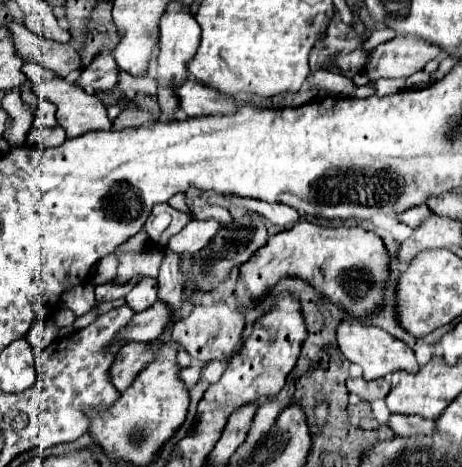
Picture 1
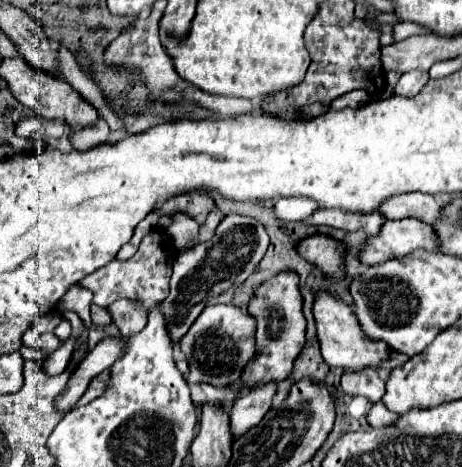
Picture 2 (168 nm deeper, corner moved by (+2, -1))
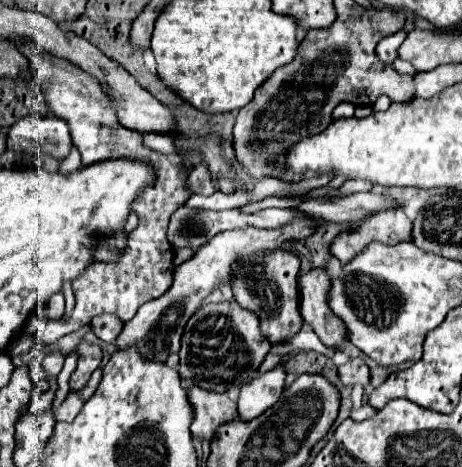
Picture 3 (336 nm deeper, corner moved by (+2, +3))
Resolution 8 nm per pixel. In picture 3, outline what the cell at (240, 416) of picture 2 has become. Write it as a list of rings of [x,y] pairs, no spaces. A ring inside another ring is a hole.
[[[278,364],[274,370],[256,376],[252,382],[242,386],[240,398],[238,398],[238,414],[242,420],[254,420],[264,410],[274,406],[284,390],[284,366]]]

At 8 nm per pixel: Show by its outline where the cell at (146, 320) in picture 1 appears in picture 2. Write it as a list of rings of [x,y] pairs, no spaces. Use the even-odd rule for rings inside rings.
[[[104,338],[100,344],[96,344],[96,348],[88,352],[88,356],[76,366],[76,372],[72,372],[68,388],[64,388],[64,392],[60,392],[60,396],[56,398],[56,408],[60,408],[60,412],[64,414],[72,410],[80,396],[86,392],[90,380],[102,370],[108,370],[118,360],[120,352],[124,350],[124,344],[126,338]]]

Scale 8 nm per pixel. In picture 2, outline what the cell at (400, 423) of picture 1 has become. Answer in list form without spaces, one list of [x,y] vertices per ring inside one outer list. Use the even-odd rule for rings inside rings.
[[[376,402],[374,406],[372,406],[372,410],[366,414],[366,420],[368,420],[368,424],[370,426],[374,426],[374,428],[388,428],[388,426],[392,426],[394,422],[396,422],[396,414],[392,414],[390,410],[386,410],[386,406],[382,404],[382,402]]]

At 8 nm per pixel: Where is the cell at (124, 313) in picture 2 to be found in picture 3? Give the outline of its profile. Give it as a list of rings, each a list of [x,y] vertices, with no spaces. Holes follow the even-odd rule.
[[[100,314],[96,318],[92,318],[92,330],[94,334],[104,340],[104,342],[116,342],[116,338],[120,336],[122,328],[124,328],[124,322],[120,318],[116,318],[114,314]]]

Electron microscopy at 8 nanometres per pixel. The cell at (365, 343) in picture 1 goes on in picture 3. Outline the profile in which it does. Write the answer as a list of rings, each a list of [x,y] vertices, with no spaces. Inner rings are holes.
[[[314,268],[308,274],[302,274],[298,278],[300,284],[300,312],[304,322],[312,324],[318,338],[328,346],[338,350],[338,344],[348,340],[348,330],[344,326],[344,320],[340,320],[330,304],[330,278],[324,268]]]

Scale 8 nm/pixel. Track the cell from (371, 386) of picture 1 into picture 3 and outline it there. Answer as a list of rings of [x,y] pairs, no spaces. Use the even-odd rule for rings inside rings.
[[[354,358],[354,360],[346,362],[346,364],[342,364],[338,368],[338,376],[340,376],[340,382],[344,386],[360,384],[360,386],[370,390],[370,370],[364,364],[364,360],[360,360],[360,358]]]

